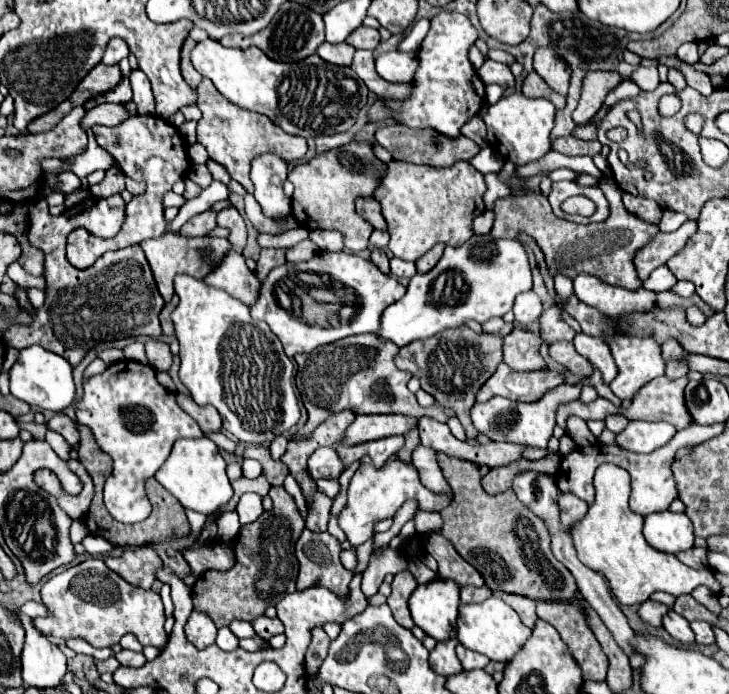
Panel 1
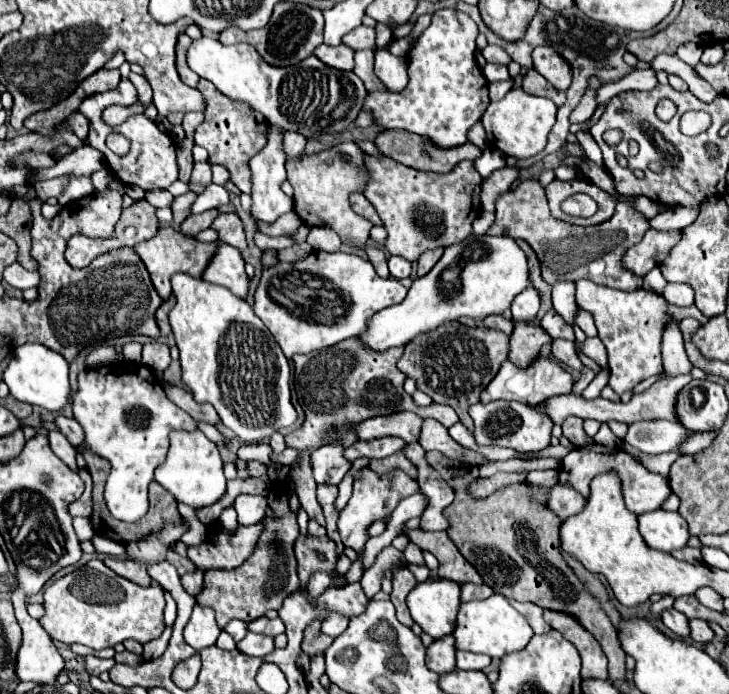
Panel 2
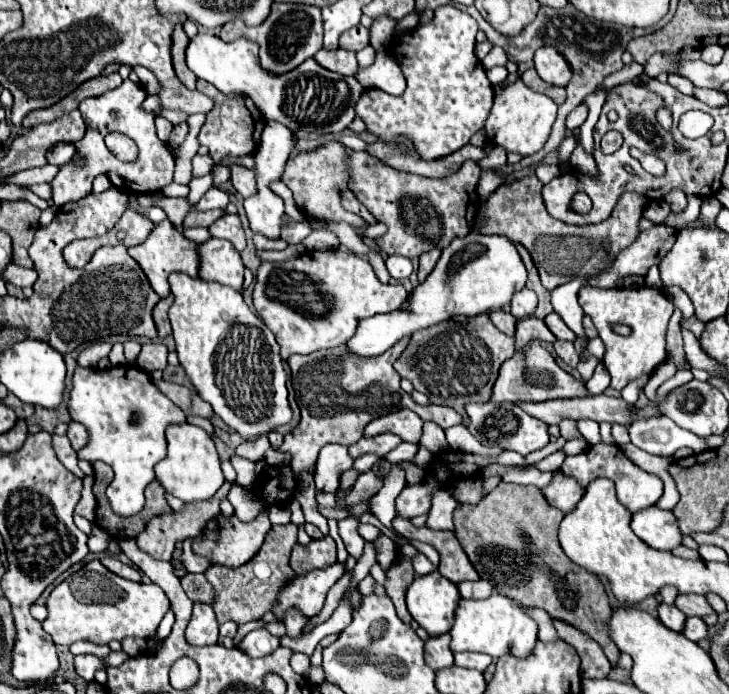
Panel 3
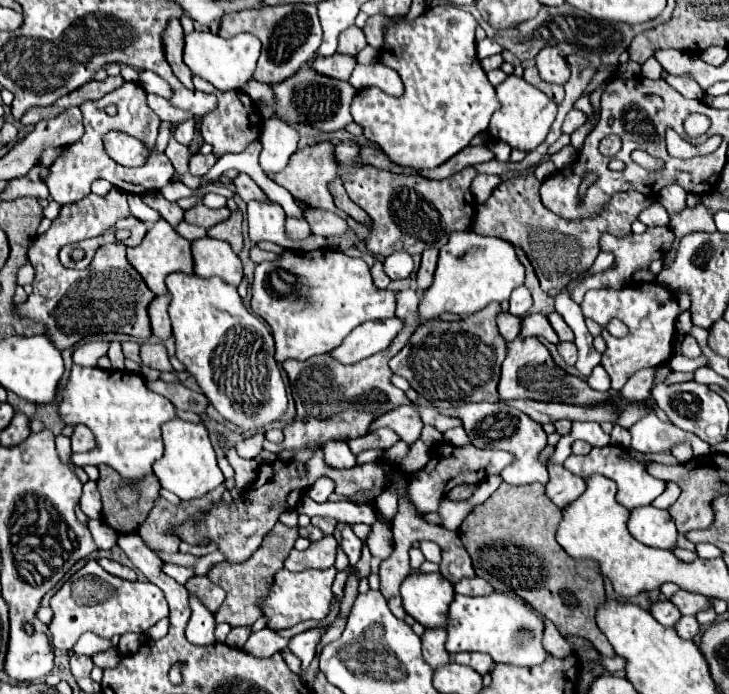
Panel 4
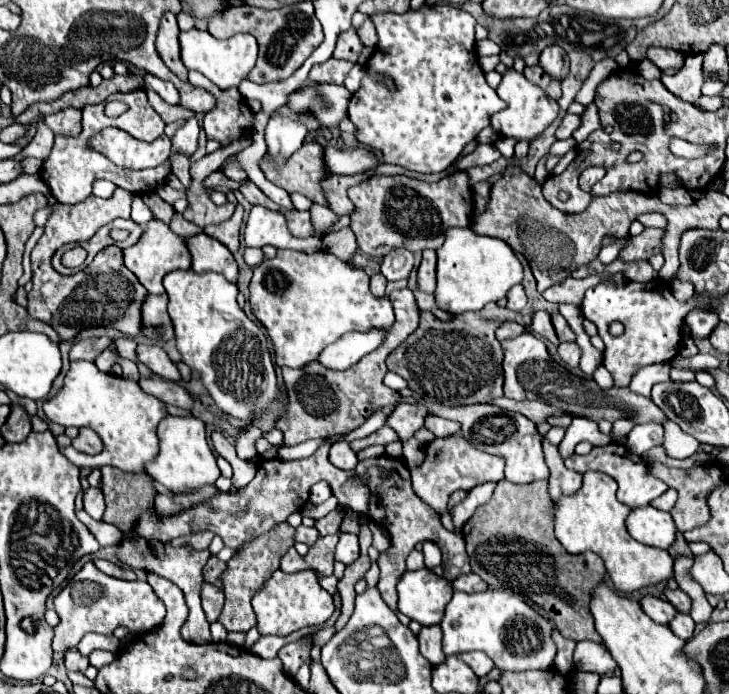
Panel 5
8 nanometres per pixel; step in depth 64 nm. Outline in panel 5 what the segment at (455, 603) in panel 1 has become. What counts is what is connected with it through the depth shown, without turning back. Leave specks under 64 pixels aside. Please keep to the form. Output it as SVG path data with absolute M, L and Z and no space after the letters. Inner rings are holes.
M428 568L406 572L398 582L398 610L422 626L440 624L450 598L452 584Z

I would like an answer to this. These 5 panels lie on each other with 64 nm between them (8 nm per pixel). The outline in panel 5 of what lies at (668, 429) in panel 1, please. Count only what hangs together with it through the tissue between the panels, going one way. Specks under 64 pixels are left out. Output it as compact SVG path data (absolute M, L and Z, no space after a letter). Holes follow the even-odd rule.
M648 422L648 424L636 424L632 428L632 432L628 434L626 448L642 456L650 448L656 448L662 444L664 444L664 426L658 422Z

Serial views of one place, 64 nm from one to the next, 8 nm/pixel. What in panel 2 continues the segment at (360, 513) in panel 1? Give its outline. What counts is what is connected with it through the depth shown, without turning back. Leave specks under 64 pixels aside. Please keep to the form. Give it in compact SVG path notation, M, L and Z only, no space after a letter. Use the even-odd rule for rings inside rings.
M370 466L358 470L360 478L354 480L354 492L352 492L352 498L350 502L346 504L346 508L340 512L340 518L338 518L338 530L340 530L340 536L342 536L342 542L344 546L350 546L354 548L356 552L362 552L366 540L370 538L368 536L368 528L372 522L376 520L384 520L386 516L392 514L392 510L398 506L398 502L404 498L404 496L412 496L416 492L420 492L420 486L416 482L416 478L410 478L404 470L400 468L394 468L386 474L378 474L374 472Z

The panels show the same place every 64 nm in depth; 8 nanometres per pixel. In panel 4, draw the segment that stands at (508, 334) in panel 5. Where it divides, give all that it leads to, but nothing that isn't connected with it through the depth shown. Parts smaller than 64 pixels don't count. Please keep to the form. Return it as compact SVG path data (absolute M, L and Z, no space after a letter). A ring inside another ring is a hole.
M500 312L498 318L496 318L496 324L498 324L500 334L506 340L514 340L518 336L518 332L520 332L520 318L512 316L510 312Z

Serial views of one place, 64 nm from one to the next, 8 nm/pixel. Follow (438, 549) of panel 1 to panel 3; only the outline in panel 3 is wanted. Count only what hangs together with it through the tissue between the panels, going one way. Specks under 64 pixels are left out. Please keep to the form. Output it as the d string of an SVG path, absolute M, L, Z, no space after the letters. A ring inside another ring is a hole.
M404 518L394 520L394 530L404 538L426 542L432 548L436 548L440 554L440 574L450 582L460 584L464 580L480 580L452 532L436 532L426 526L416 528L410 524L410 520Z

